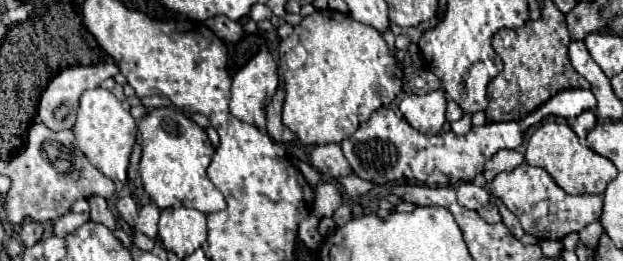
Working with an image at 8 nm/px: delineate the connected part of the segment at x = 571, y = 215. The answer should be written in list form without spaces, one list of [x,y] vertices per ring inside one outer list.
[[[527,162],[519,164],[509,172],[501,172],[489,184],[489,192],[499,198],[521,222],[523,230],[539,240],[563,240],[571,232],[583,230],[587,224],[599,220],[603,198],[597,194],[567,194],[561,190],[553,178],[543,170],[529,166]]]

